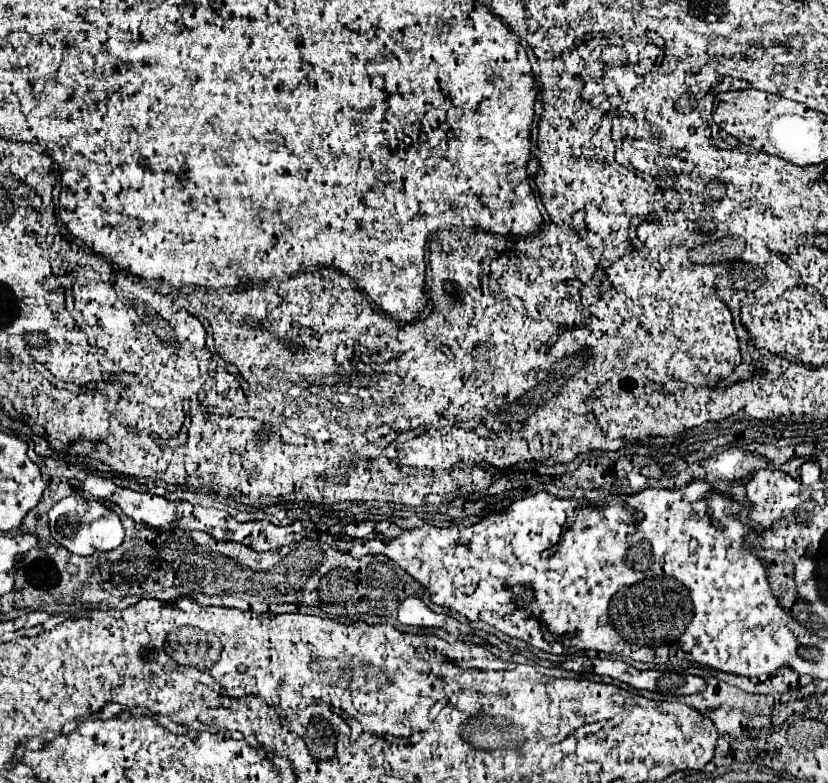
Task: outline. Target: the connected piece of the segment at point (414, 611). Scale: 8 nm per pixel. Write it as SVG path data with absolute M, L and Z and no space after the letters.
M406 598L398 608L398 620L404 626L418 626L418 628L444 628L446 614L432 612L420 598Z

